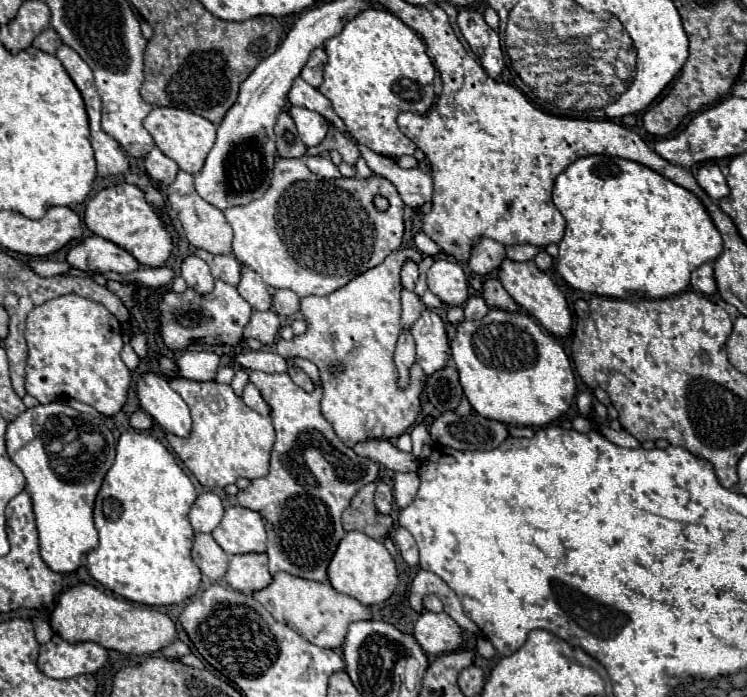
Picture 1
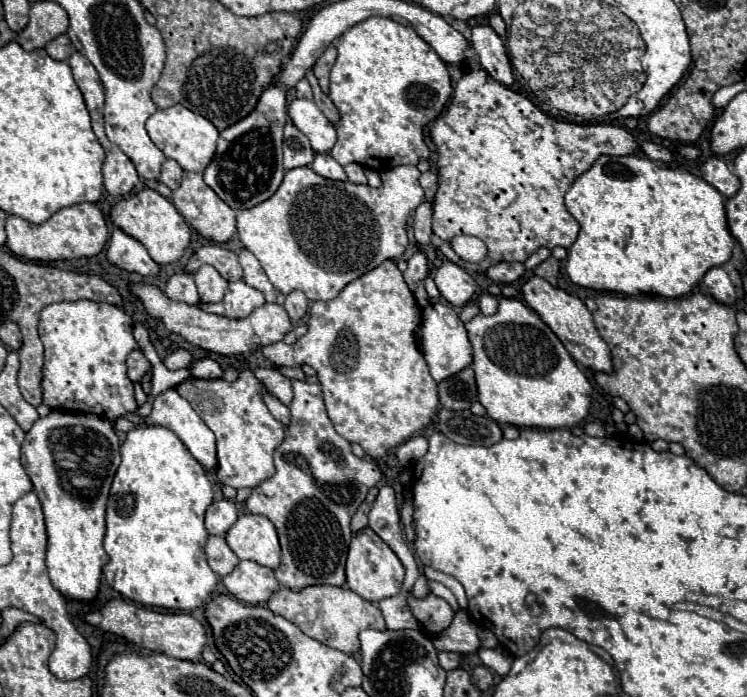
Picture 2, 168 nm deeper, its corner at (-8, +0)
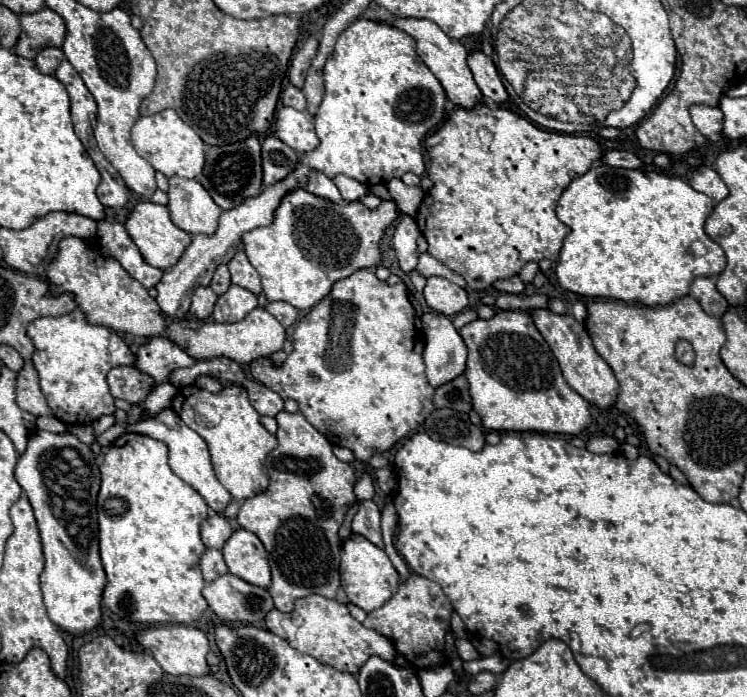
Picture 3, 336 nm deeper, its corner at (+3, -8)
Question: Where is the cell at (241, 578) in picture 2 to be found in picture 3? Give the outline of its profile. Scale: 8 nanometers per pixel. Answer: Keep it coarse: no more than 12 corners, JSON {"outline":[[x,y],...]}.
{"outline":[[221,575],[203,597],[221,621],[263,625],[267,589]]}

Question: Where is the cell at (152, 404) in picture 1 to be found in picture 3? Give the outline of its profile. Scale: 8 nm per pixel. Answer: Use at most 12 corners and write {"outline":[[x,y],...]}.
{"outline":[[173,413],[125,425],[169,447],[169,465],[223,513],[231,493],[213,473],[207,443]]}

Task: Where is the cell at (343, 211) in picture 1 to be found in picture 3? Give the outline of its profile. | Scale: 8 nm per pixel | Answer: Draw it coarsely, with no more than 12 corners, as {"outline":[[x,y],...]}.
{"outline":[[391,179],[377,209],[285,193],[243,235],[269,301],[311,309],[377,267],[385,229],[425,195]]}

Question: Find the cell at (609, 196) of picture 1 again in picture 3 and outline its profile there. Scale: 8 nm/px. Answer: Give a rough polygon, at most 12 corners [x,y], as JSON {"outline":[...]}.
{"outline":[[599,163],[555,211],[563,289],[647,307],[725,269],[713,201]]}

